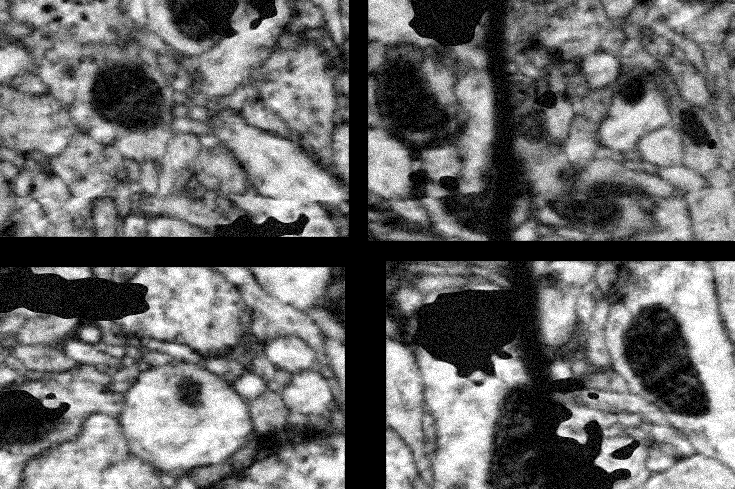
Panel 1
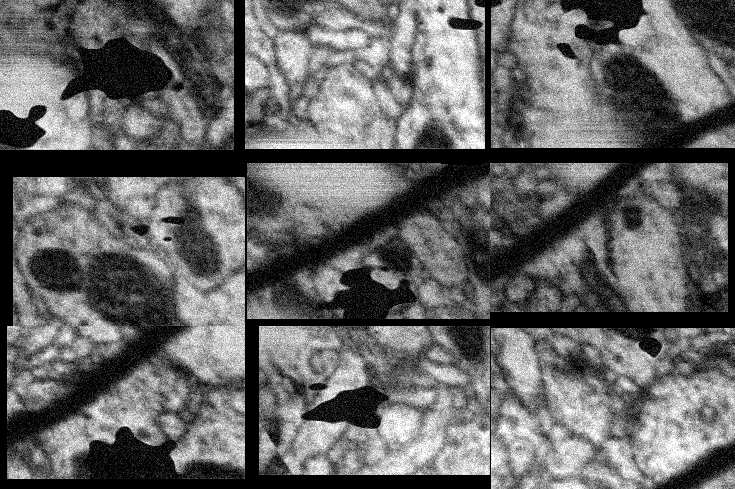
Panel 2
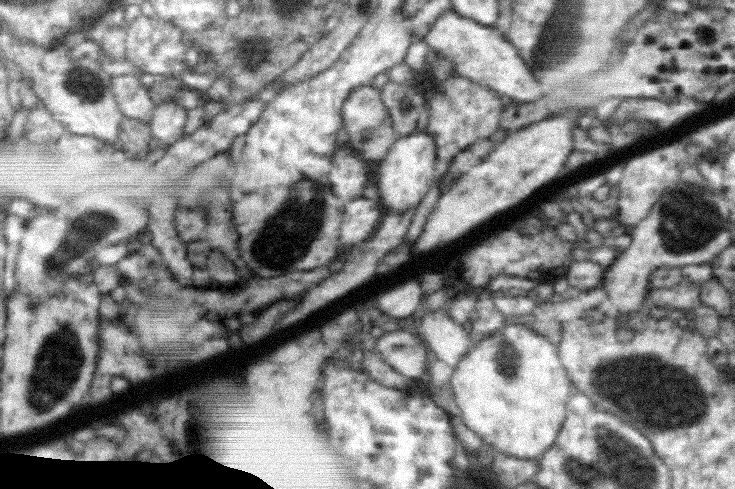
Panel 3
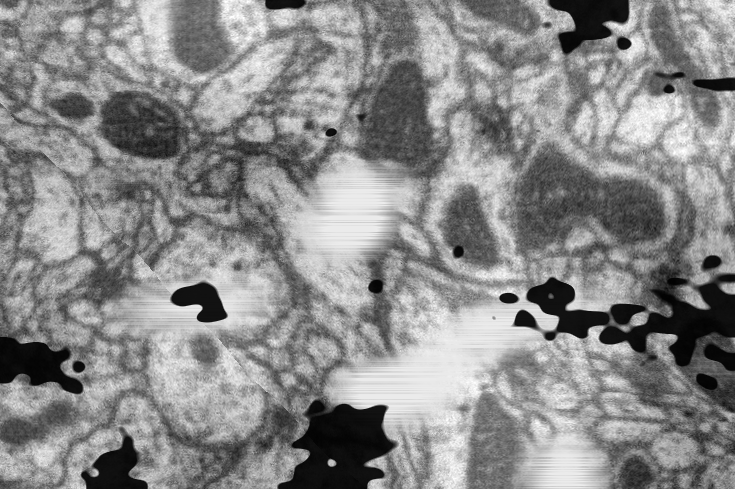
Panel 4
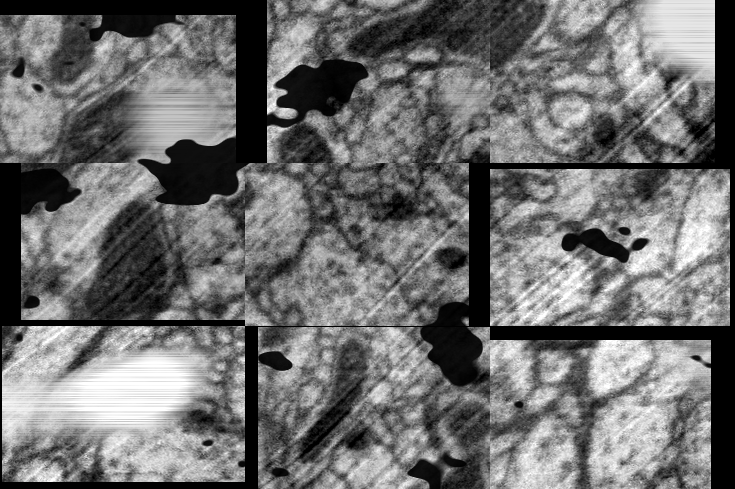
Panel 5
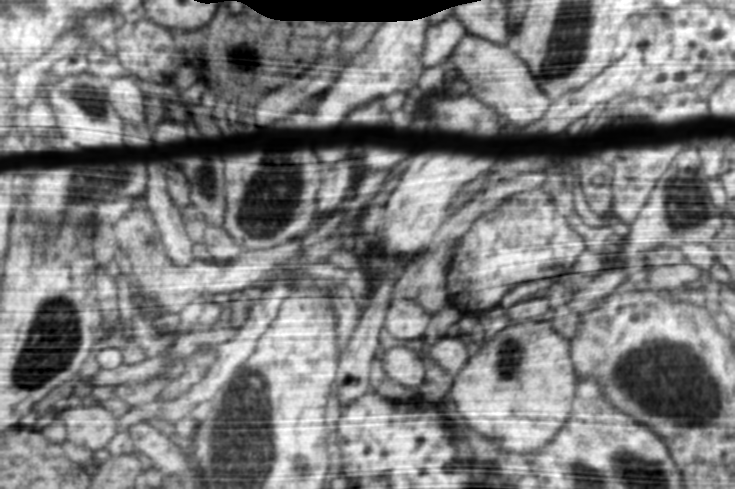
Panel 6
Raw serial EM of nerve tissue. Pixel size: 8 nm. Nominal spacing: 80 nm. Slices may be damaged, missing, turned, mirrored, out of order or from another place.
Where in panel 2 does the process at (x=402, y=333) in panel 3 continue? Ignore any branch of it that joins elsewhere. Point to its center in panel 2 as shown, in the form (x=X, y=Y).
(x=545, y=300)

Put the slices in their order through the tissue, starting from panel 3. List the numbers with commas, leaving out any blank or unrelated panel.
3, 6, 1, 4, 5, 2

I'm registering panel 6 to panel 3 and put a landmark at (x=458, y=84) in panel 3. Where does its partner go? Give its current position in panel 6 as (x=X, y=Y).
(x=464, y=106)

